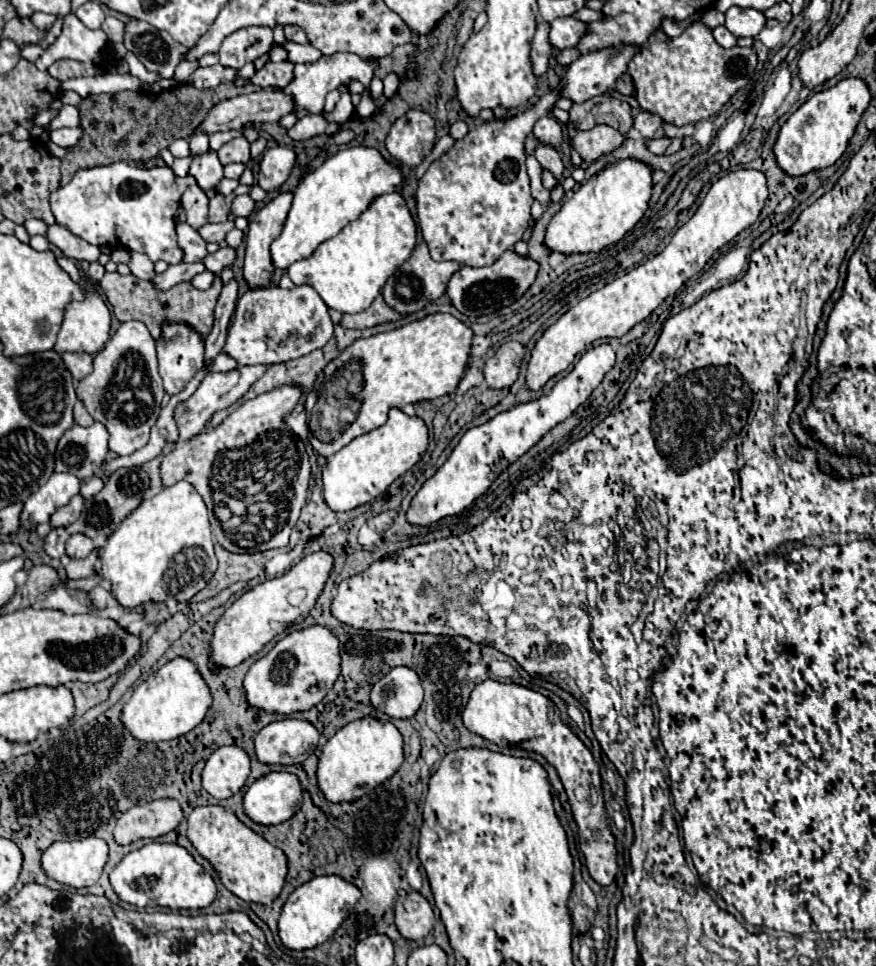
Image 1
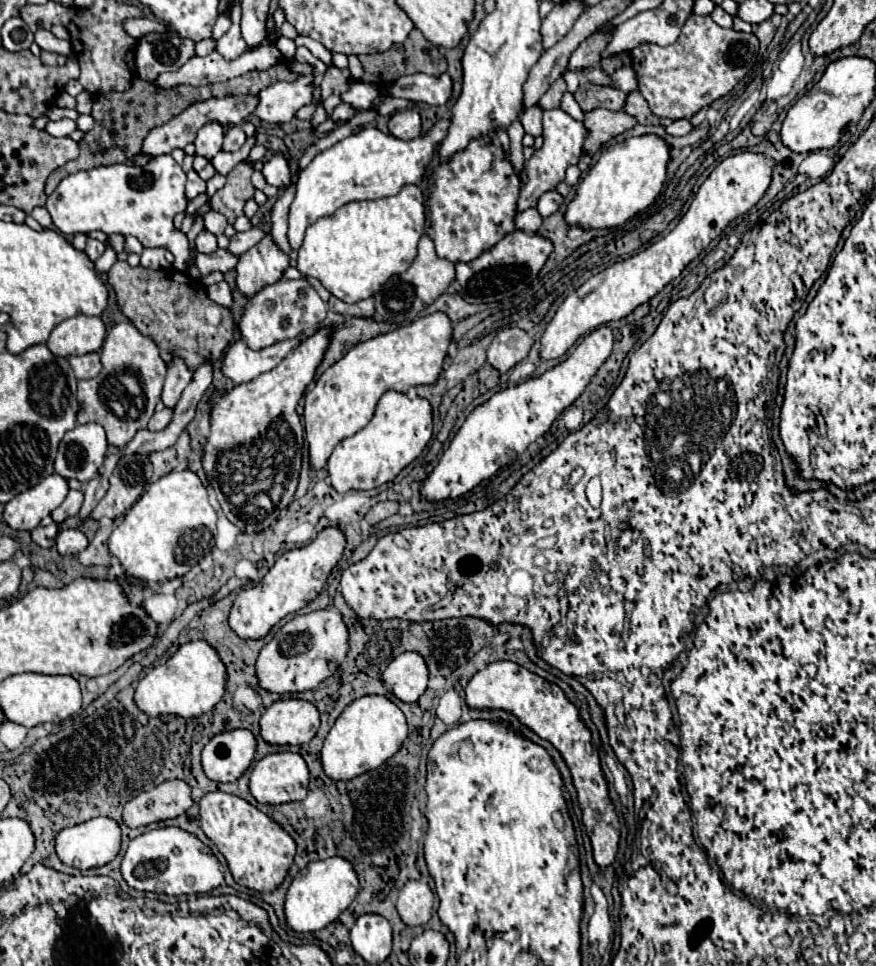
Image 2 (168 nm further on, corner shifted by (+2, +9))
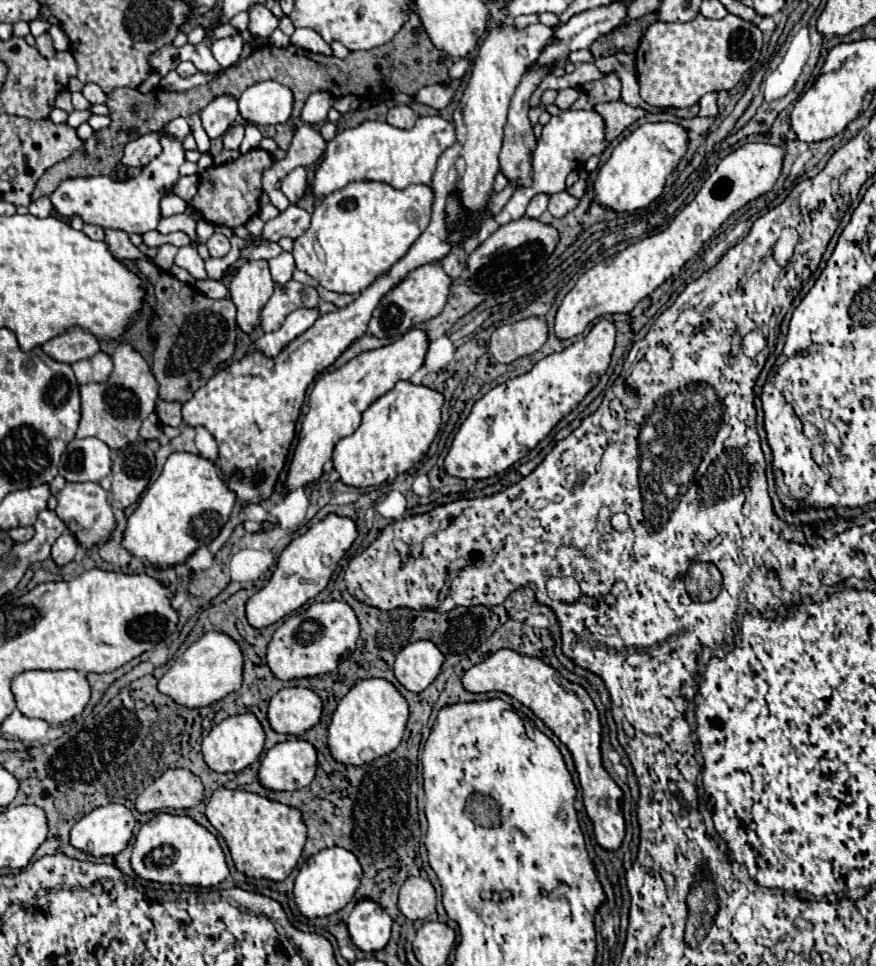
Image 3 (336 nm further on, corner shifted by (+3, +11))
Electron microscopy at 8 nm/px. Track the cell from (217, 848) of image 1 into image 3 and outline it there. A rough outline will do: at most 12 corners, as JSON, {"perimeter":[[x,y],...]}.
{"perimeter":[[219,787],[205,815],[237,871],[285,881],[307,835],[301,813]]}

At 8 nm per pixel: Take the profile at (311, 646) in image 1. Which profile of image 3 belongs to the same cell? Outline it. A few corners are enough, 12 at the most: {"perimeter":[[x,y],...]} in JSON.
{"perimeter":[[345,601],[289,617],[267,647],[281,679],[333,671],[355,651]]}

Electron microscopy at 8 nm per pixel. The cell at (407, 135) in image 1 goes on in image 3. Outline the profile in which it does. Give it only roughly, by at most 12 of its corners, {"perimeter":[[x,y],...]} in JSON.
{"perimeter":[[395,105],[387,113],[387,123],[411,129],[417,115],[407,105]]}

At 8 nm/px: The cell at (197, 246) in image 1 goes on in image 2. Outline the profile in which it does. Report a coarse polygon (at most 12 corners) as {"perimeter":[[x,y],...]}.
{"perimeter":[[202,231],[196,237],[200,253],[214,253],[218,249],[216,235]]}

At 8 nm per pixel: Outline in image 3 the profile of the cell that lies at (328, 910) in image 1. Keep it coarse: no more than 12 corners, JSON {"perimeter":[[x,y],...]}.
{"perimeter":[[341,847],[299,869],[295,905],[307,919],[337,913],[359,887],[361,865]]}

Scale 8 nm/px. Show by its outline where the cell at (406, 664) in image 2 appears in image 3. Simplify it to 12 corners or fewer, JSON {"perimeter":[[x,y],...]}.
{"perimeter":[[429,641],[403,647],[395,679],[421,693],[443,665]]}

